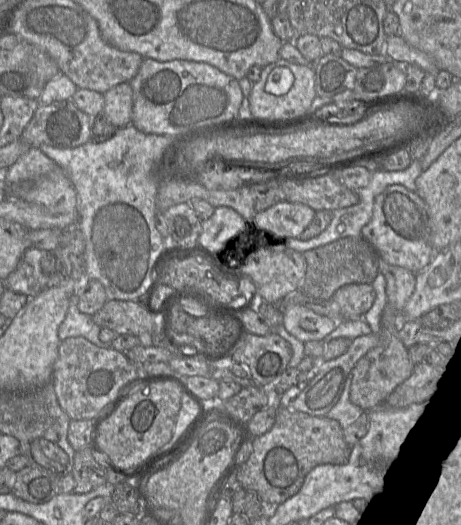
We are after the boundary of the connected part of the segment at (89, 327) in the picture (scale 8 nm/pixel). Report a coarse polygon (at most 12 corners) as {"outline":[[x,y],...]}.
{"outline":[[73,295],[58,328],[59,340],[84,337],[99,347],[101,327],[78,309]]}

